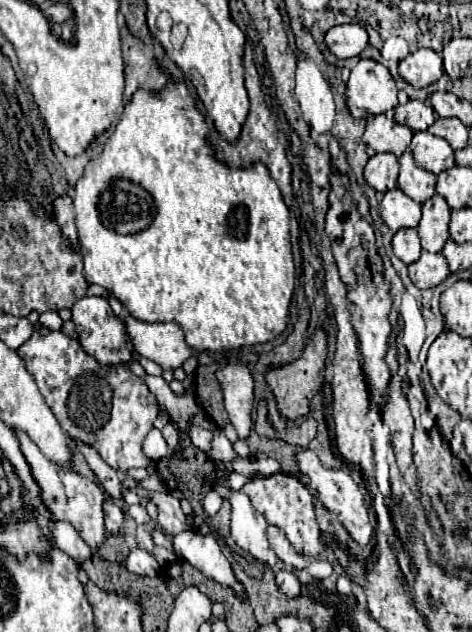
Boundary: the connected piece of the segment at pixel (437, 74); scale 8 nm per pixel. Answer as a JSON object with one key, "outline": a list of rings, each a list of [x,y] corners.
{"outline":[[[419,48],[399,64],[399,74],[413,88],[425,88],[437,82],[445,74],[445,70],[443,70],[443,60],[437,52],[429,48]]]}

